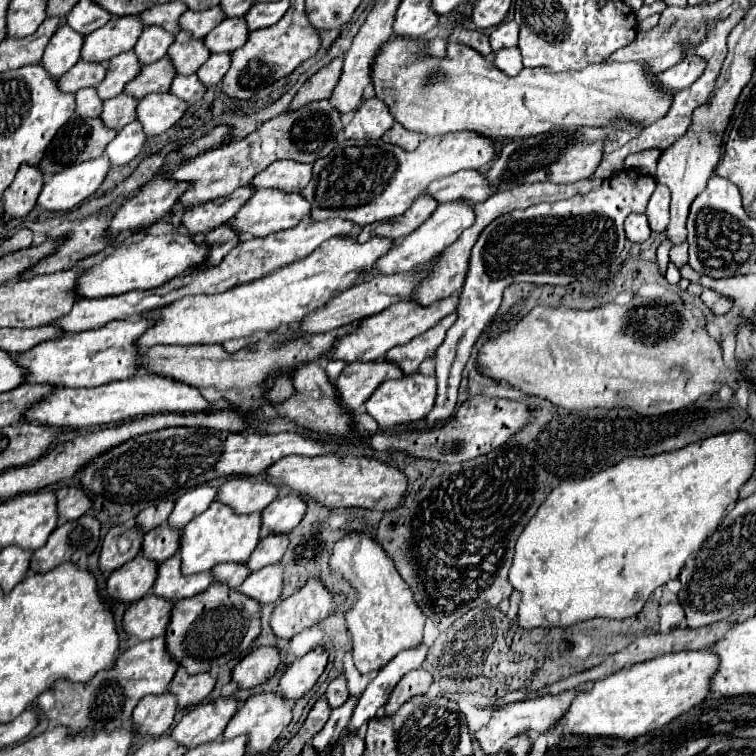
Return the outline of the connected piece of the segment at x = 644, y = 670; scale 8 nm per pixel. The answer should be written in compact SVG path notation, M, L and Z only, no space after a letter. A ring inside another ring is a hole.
M710 650L676 652L654 660L622 668L598 682L592 688L578 692L562 716L564 728L558 736L548 732L548 748L558 746L566 736L584 738L622 738L626 742L662 728L682 712L694 708L710 694L710 676L718 666L718 658Z

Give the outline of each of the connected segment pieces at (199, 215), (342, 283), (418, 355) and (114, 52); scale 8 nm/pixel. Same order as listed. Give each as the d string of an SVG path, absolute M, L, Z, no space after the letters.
M238 188L230 196L212 200L210 204L194 206L192 210L186 210L182 216L182 226L188 230L190 236L204 234L204 230L214 230L230 220L238 208L242 208L242 202L246 202L254 192L250 188Z
M334 236L318 246L308 258L278 268L270 276L236 286L222 294L186 296L162 306L158 314L148 316L154 320L154 326L150 326L136 340L136 344L138 348L152 348L156 344L222 344L226 340L246 338L258 332L272 332L280 326L286 328L288 324L302 320L302 316L306 316L314 308L322 308L322 304L326 304L330 296L350 288L360 274L370 272L378 256L382 256L382 252L388 252L390 244L392 240L382 240L380 236L374 236L374 240L366 244Z
M456 312L448 314L446 318L442 318L436 326L432 326L428 332L416 336L408 344L400 344L400 346L390 348L386 352L386 356L384 356L384 360L396 364L406 376L416 372L422 360L434 356L438 344L442 344L442 340L444 340L448 328L454 324L454 316L456 316Z
M112 16L110 22L86 36L82 46L82 60L106 62L136 46L144 24L138 16Z

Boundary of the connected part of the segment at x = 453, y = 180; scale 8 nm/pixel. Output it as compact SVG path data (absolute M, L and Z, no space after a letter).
M456 172L446 178L438 178L430 182L424 190L426 196L432 196L438 204L468 200L472 204L486 200L492 194L490 184L486 184L484 174L480 172Z

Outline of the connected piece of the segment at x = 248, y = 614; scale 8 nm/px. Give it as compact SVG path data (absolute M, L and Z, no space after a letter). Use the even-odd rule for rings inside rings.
M214 582L206 592L176 602L166 630L166 644L170 654L174 654L180 666L188 668L188 672L208 672L214 664L222 666L246 654L258 634L260 604L226 584Z

